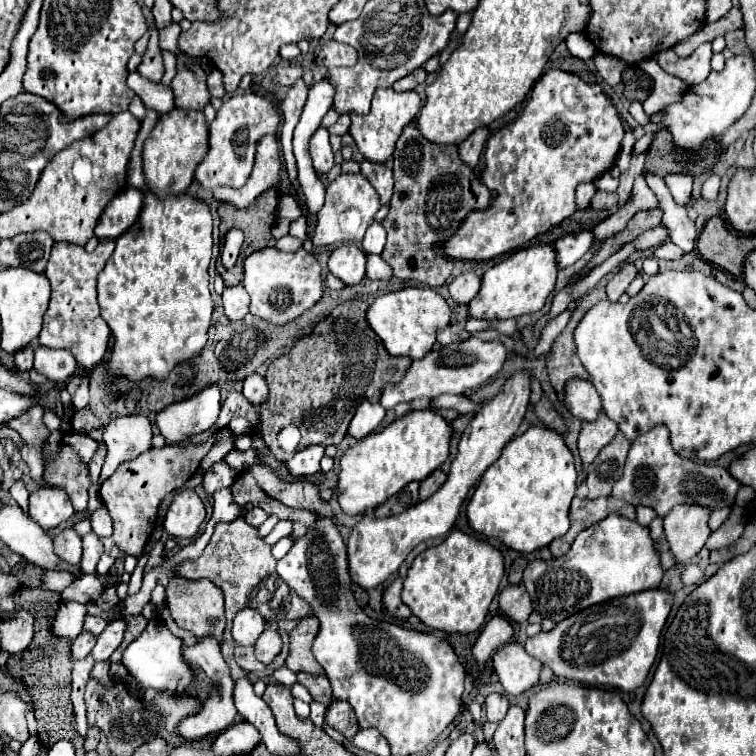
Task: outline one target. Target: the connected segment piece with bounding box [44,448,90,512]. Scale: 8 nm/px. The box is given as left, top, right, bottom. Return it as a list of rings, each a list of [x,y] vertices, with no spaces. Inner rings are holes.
[[[58,448],[56,460],[46,466],[44,476],[52,486],[60,486],[62,490],[68,492],[76,512],[88,512],[88,488],[90,488],[88,466],[80,464],[80,458],[76,458],[72,450]]]

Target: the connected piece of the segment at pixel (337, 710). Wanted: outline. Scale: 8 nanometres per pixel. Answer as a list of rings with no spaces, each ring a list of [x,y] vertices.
[[[334,700],[332,706],[328,706],[326,724],[330,724],[334,730],[342,732],[348,740],[352,740],[356,736],[356,732],[360,730],[352,706],[348,702],[342,702],[342,700]]]

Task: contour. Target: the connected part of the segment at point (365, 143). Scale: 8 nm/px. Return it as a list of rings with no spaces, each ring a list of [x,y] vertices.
[[[392,88],[388,90],[376,90],[374,98],[372,98],[372,108],[366,116],[358,116],[352,114],[352,124],[350,124],[350,134],[360,150],[360,154],[370,160],[370,162],[378,162],[384,164],[392,152],[394,152],[394,144],[400,138],[402,130],[406,124],[410,124],[416,114],[420,112],[420,96],[416,92],[404,92],[404,94],[396,94]]]

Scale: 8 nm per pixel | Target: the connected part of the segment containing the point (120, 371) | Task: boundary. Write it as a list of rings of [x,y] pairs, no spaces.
[[[146,192],[144,210],[138,222],[116,240],[116,248],[98,276],[100,314],[114,338],[106,368],[110,378],[126,378],[134,388],[146,378],[164,380],[174,366],[200,354],[208,340],[212,317],[212,296],[208,288],[210,256],[212,216],[208,206],[186,194],[158,200],[152,192]]]

